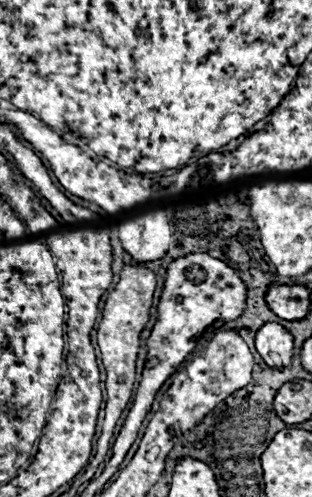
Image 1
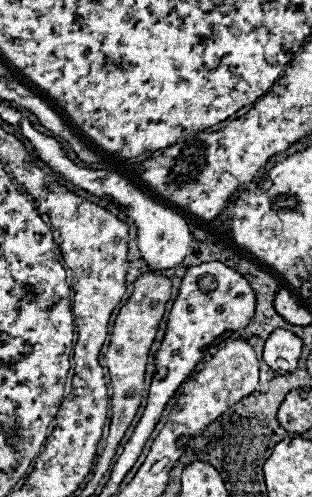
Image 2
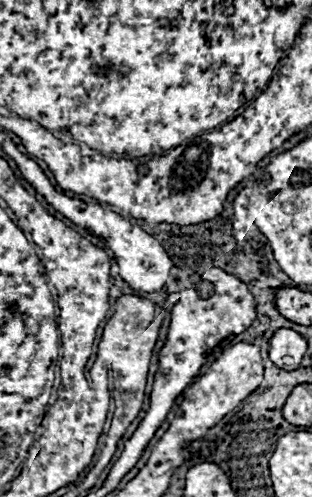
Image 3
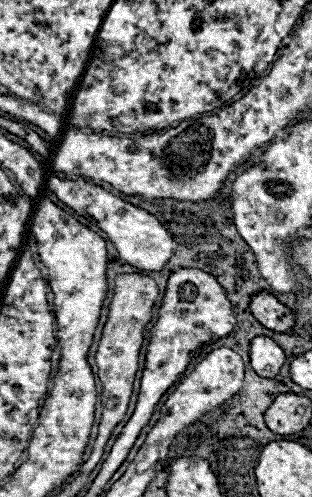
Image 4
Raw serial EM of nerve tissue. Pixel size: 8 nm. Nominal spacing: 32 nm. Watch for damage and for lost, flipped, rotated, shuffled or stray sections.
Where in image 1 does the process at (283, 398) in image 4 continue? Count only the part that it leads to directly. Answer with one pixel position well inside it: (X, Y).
(297, 400)

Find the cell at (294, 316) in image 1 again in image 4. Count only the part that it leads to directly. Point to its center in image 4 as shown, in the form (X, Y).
(274, 316)

